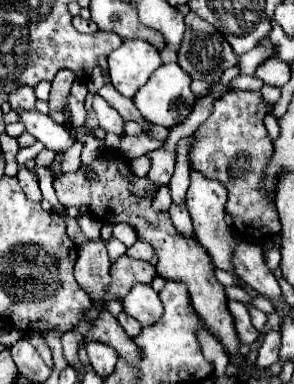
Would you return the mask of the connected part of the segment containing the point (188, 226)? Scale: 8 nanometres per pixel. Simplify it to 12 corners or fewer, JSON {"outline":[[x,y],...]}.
{"outline":[[171,204],[169,214],[173,226],[193,236],[193,224],[187,208],[181,204]]}

